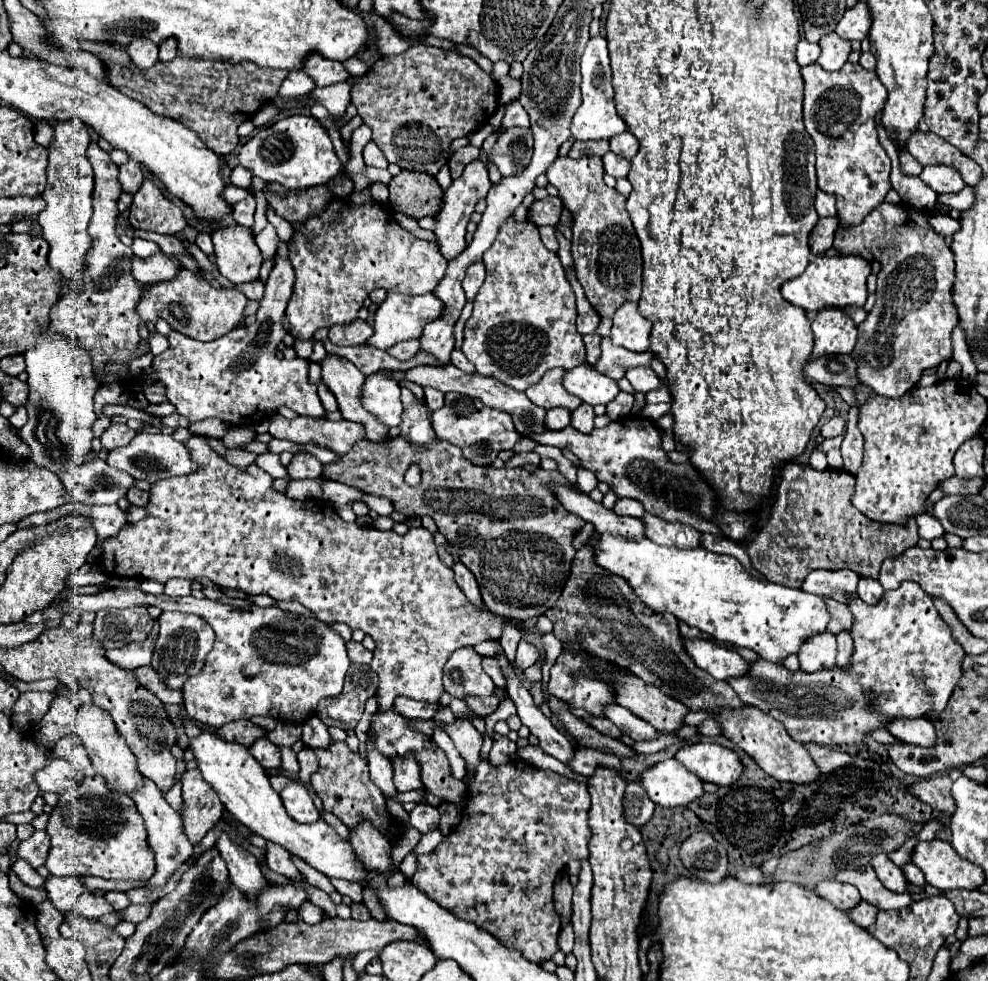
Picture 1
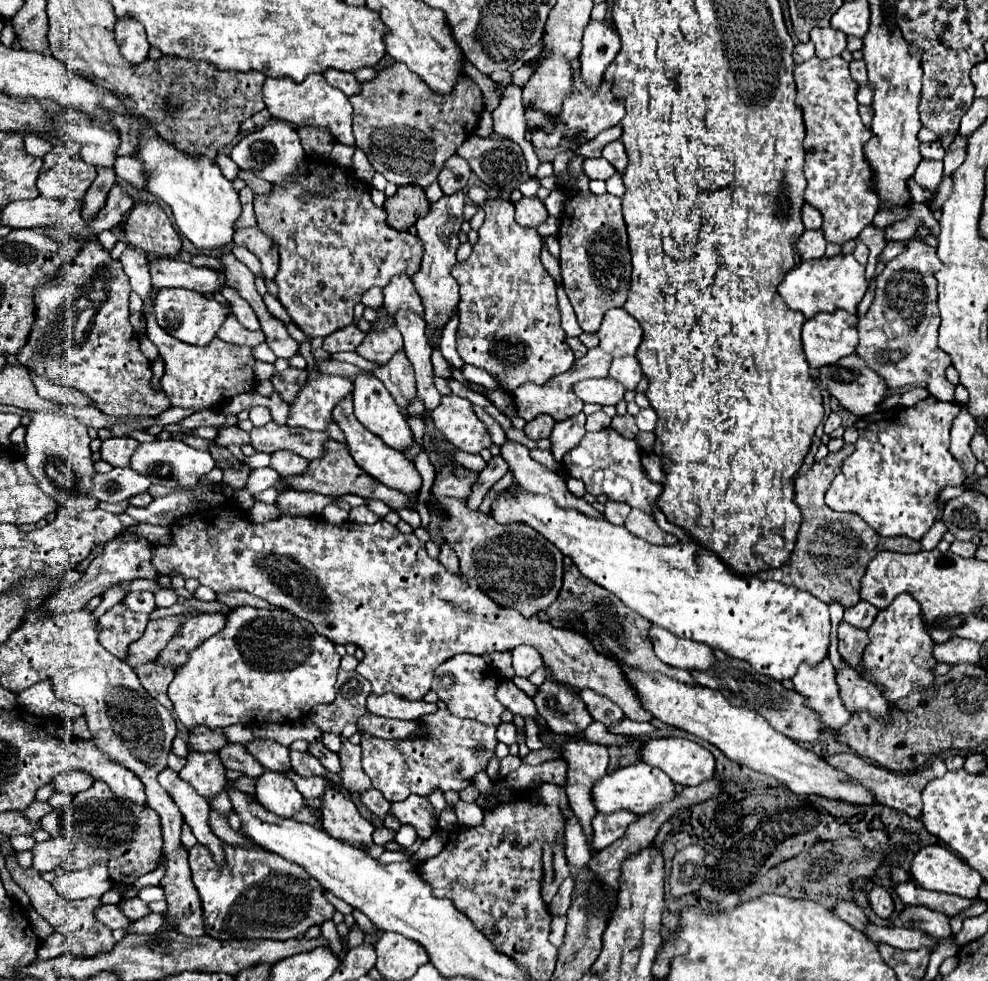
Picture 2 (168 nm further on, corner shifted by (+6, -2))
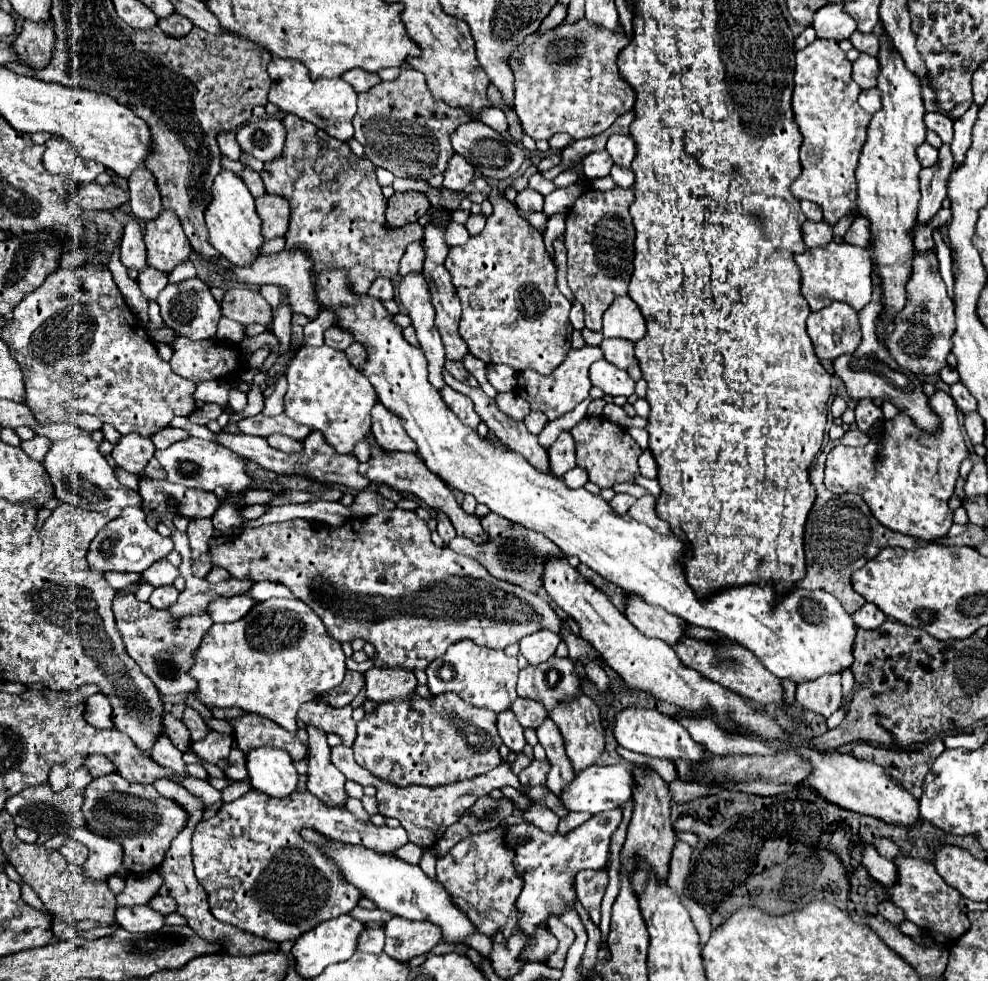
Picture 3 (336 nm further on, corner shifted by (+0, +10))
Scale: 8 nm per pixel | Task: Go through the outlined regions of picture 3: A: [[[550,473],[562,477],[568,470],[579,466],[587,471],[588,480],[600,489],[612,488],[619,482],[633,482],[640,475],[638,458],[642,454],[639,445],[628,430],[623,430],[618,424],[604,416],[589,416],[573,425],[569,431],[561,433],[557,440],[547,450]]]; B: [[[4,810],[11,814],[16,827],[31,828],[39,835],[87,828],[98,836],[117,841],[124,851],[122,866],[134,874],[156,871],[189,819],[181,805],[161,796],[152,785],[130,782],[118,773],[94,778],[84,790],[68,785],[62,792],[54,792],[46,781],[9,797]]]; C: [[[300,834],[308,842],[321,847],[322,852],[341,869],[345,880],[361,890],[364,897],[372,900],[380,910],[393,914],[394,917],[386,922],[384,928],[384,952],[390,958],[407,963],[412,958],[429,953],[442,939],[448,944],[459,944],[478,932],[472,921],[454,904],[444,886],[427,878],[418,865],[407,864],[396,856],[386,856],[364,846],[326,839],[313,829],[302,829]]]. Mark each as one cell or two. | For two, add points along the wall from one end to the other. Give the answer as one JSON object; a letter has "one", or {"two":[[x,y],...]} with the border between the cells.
{"A":{"two":[[569,431],[574,443],[575,463],[577,465]]},"B":{"two":[[84,790],[81,813],[84,816],[86,827]]},"C":{"two":[[394,917],[397,915],[407,919],[424,919],[432,922],[441,931],[442,938]]}}

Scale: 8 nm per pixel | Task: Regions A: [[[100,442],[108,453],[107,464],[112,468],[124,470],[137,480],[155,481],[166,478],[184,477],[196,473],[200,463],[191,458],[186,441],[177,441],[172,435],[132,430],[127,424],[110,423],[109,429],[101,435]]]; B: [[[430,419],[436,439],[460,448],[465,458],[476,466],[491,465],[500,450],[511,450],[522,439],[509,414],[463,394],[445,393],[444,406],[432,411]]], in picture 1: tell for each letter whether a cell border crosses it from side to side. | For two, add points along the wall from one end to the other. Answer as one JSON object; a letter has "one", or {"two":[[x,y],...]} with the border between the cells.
{"A":{"two":[[137,433],[129,443],[115,448],[108,453]]},"B":"one"}

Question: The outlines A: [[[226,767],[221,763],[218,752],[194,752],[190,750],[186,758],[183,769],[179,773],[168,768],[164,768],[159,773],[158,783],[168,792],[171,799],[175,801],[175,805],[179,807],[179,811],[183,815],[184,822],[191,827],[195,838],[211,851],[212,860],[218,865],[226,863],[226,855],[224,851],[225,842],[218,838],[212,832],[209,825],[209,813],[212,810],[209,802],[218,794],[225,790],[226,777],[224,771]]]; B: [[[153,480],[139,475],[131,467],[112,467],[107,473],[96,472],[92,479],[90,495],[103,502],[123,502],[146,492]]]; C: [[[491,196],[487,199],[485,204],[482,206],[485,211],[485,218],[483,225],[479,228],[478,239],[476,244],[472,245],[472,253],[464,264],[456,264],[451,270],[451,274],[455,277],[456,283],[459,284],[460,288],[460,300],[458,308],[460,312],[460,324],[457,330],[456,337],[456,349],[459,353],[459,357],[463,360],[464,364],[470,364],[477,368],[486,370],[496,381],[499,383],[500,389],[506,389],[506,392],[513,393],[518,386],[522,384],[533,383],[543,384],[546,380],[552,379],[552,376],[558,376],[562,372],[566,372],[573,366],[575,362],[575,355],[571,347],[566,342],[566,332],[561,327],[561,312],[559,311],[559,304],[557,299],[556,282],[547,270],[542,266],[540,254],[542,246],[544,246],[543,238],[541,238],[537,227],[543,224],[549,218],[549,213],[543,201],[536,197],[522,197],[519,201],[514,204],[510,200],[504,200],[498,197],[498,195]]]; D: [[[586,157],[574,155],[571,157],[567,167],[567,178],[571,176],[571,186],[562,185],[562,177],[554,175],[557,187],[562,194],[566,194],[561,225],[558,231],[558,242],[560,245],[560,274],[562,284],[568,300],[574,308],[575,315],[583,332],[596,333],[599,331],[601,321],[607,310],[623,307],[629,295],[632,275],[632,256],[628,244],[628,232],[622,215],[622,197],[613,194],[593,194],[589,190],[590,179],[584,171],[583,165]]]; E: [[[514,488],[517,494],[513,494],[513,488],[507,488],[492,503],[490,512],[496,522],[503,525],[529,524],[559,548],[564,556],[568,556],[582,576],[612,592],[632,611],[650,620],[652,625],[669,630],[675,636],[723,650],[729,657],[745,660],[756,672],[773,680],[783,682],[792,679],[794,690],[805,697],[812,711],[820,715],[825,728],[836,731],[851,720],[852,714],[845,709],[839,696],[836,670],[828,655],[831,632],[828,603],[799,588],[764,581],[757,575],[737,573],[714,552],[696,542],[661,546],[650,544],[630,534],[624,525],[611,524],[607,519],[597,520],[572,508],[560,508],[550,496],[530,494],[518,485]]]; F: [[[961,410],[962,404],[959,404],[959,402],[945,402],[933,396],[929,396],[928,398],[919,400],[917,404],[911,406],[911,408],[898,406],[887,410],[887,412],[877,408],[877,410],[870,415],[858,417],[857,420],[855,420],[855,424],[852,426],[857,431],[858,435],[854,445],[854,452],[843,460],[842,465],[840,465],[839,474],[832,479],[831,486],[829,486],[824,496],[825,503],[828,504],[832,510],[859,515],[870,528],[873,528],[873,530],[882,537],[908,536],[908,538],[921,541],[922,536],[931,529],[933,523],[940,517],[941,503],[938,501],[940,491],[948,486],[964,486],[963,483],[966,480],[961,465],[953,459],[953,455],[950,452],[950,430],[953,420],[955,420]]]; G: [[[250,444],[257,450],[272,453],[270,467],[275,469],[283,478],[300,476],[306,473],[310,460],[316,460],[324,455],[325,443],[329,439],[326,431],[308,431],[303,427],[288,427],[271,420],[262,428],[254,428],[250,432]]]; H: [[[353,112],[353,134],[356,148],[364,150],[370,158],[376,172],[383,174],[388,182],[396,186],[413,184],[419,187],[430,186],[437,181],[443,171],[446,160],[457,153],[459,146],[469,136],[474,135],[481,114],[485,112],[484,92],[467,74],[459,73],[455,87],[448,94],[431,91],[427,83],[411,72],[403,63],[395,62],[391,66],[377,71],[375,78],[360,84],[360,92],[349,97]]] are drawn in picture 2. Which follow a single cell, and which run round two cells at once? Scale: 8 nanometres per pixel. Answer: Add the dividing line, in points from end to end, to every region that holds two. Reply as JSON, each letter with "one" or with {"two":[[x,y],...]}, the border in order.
{"A":{"two":[[178,773],[184,781],[209,801]]},"B":"one","C":{"two":[[514,204],[514,219],[520,225],[535,228]]},"D":"one","E":{"two":[[827,655],[816,665],[802,662],[796,669],[792,679]]},"F":"one","G":{"two":[[272,453],[286,449],[301,455],[309,461]]},"H":"one"}

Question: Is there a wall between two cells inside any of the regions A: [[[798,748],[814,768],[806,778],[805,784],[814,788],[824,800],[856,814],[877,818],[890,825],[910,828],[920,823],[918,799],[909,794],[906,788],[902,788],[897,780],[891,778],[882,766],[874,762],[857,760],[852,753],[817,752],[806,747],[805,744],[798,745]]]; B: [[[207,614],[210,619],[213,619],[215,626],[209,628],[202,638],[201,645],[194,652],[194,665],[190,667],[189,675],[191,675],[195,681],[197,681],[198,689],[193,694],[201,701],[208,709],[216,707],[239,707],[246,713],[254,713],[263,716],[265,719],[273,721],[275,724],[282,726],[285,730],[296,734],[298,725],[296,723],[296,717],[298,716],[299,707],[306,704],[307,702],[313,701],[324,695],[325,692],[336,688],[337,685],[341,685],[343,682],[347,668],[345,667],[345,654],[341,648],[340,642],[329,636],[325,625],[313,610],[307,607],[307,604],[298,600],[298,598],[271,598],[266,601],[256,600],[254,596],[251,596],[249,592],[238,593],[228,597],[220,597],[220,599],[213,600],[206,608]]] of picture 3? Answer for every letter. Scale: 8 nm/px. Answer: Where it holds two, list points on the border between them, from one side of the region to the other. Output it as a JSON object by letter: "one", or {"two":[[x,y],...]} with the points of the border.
{"A":"one","B":{"two":[[260,603],[257,603],[244,616],[235,621],[215,625]]}}

